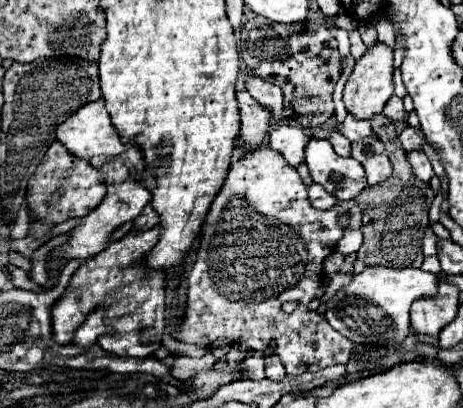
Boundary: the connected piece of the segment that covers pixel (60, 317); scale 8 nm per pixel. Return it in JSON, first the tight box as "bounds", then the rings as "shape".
{"bounds":[50,227,164,357],"shape":[[[154,227],[150,231],[128,233],[120,241],[110,243],[96,257],[84,261],[78,267],[78,271],[74,271],[74,275],[72,275],[72,279],[70,279],[64,295],[54,303],[52,313],[50,313],[52,315],[52,337],[54,337],[54,341],[58,345],[70,345],[74,341],[74,331],[84,323],[84,319],[94,309],[102,307],[104,309],[104,325],[112,327],[112,329],[106,329],[98,337],[98,345],[104,351],[114,353],[118,357],[148,357],[148,355],[152,355],[158,349],[160,341],[156,341],[156,333],[154,331],[164,331],[164,273],[162,271],[148,273],[140,265],[140,259],[144,257],[144,253],[148,253],[156,245],[156,241],[158,241],[158,227]]]}

